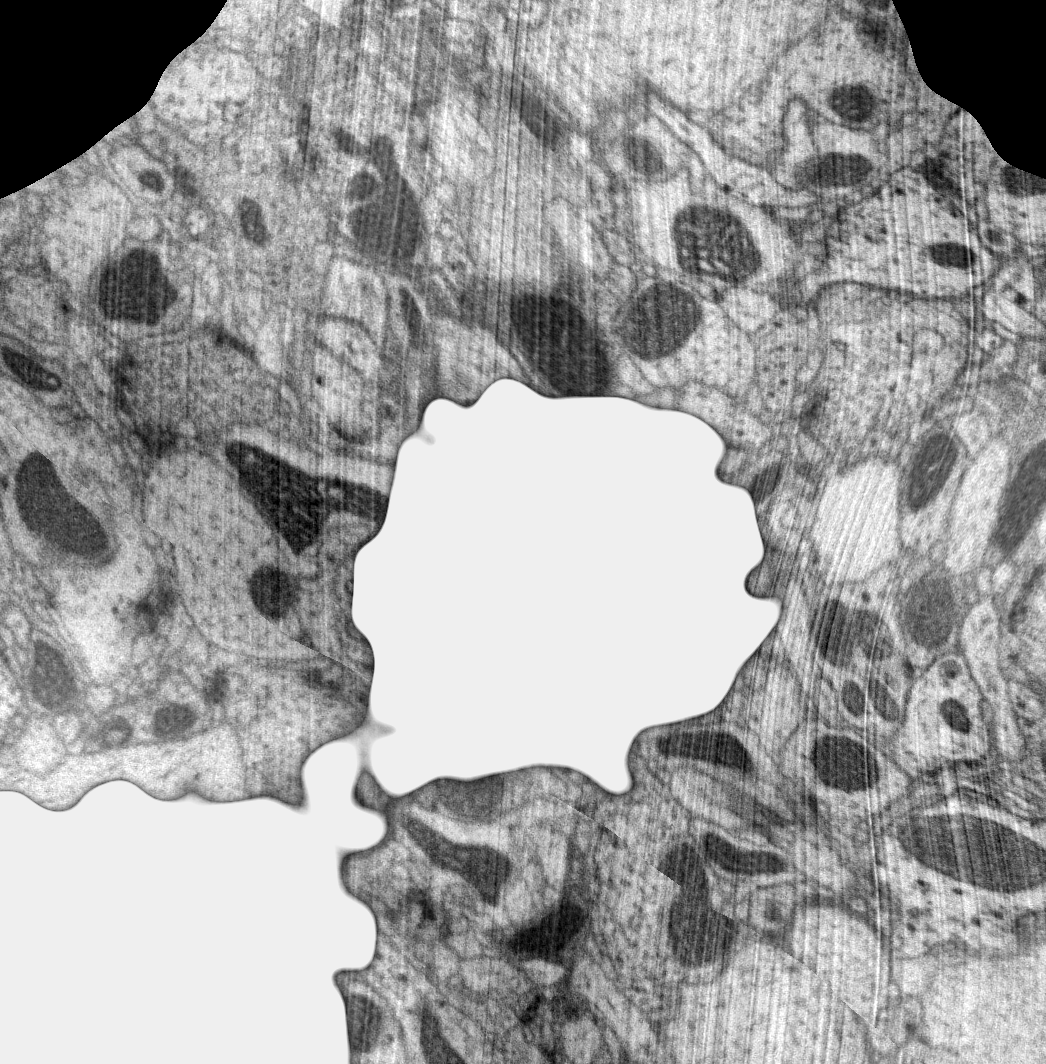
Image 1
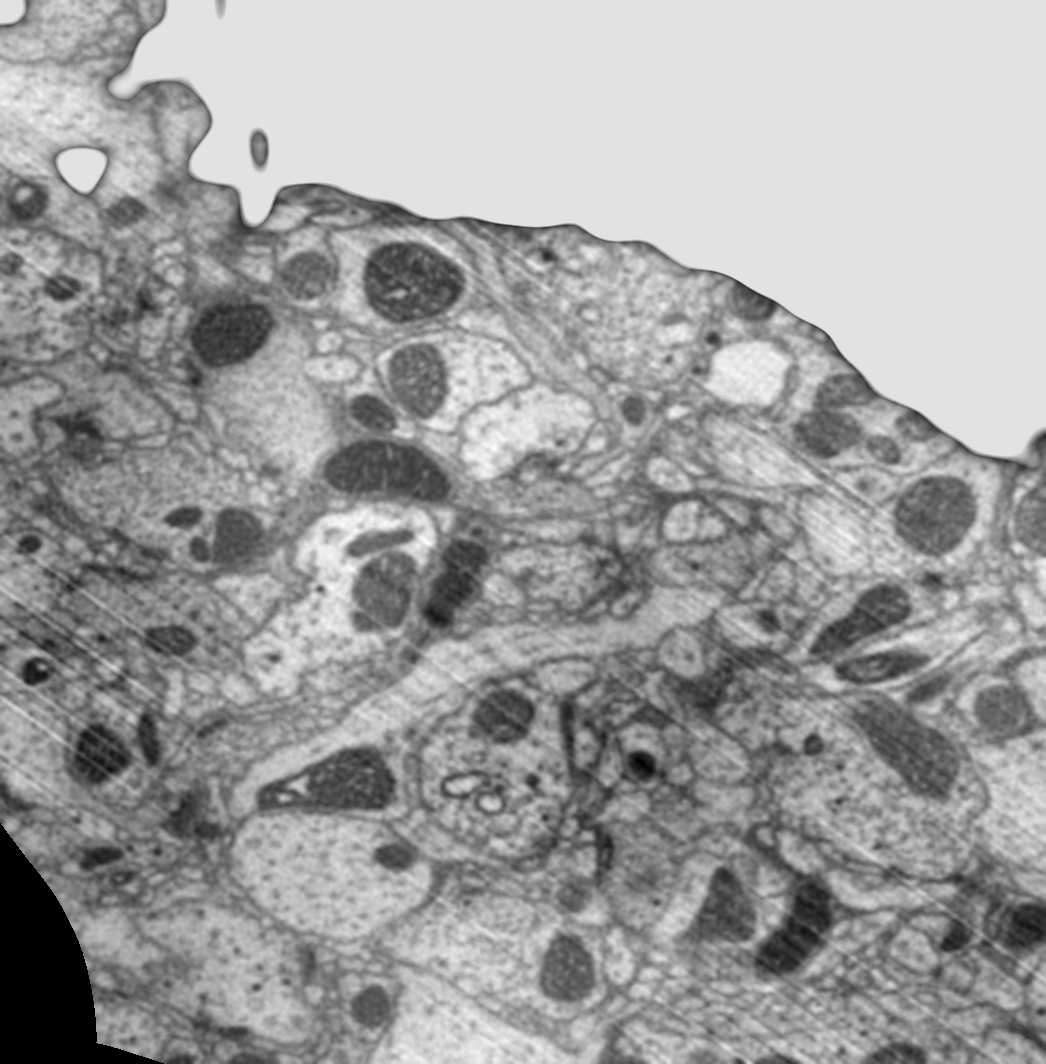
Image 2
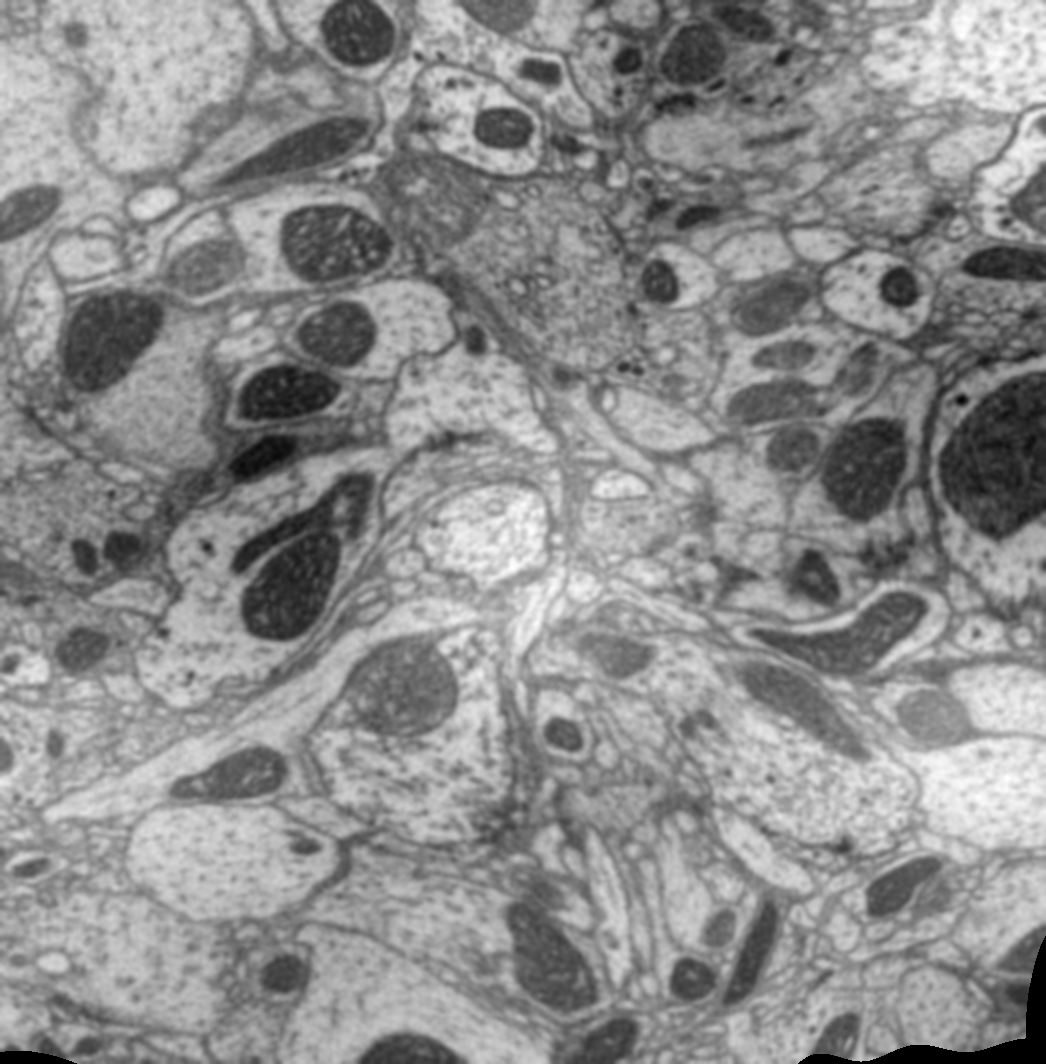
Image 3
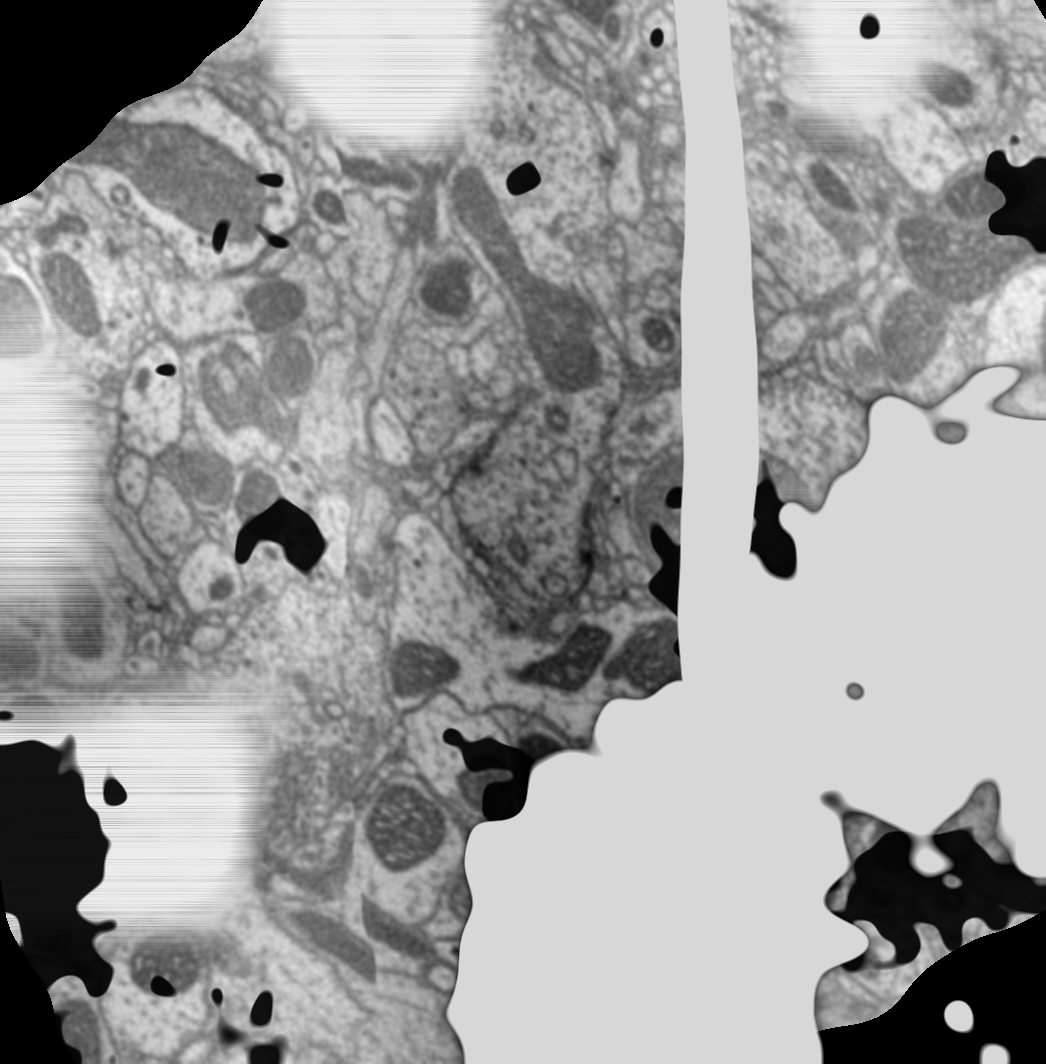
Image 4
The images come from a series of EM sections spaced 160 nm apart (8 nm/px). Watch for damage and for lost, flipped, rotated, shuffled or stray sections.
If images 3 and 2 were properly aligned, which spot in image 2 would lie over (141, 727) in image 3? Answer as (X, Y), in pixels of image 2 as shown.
(238, 724)

